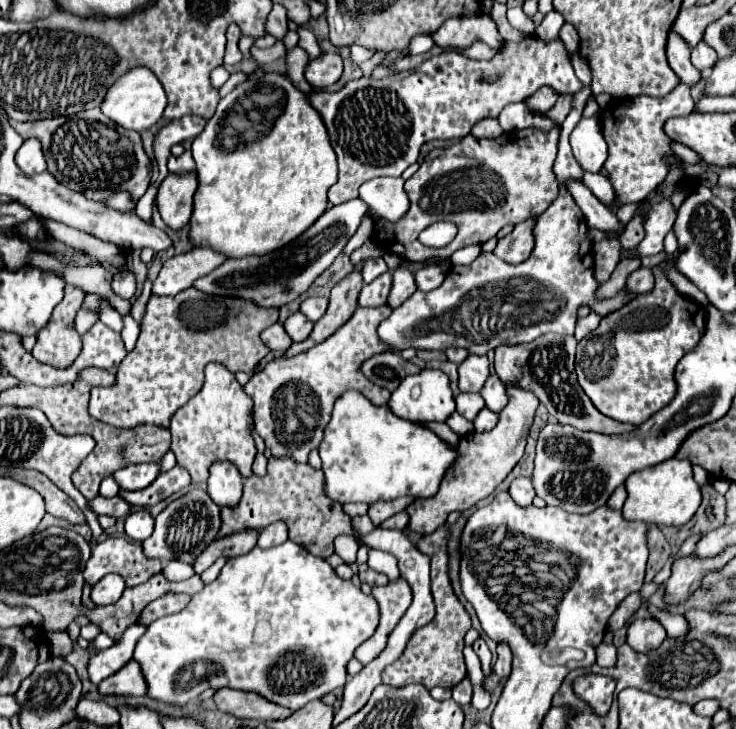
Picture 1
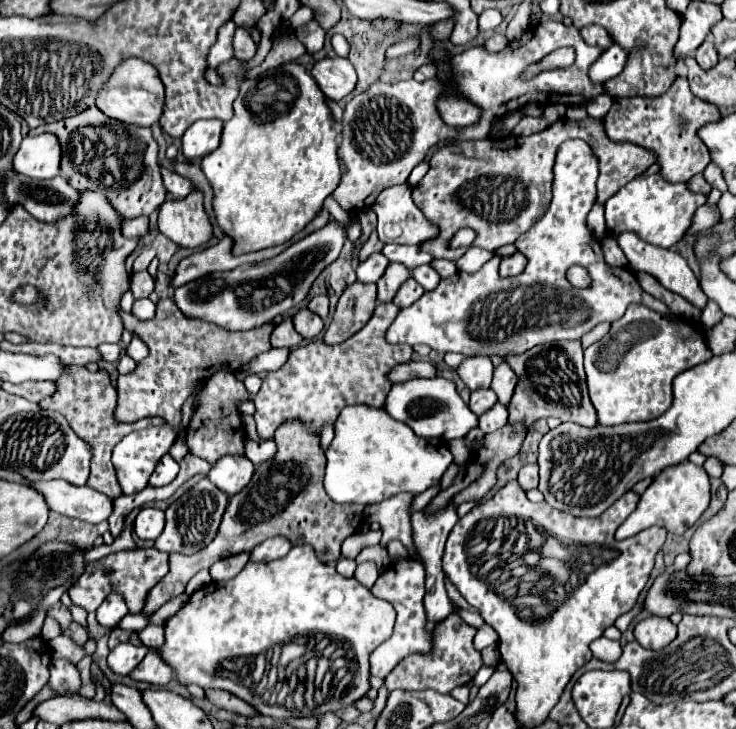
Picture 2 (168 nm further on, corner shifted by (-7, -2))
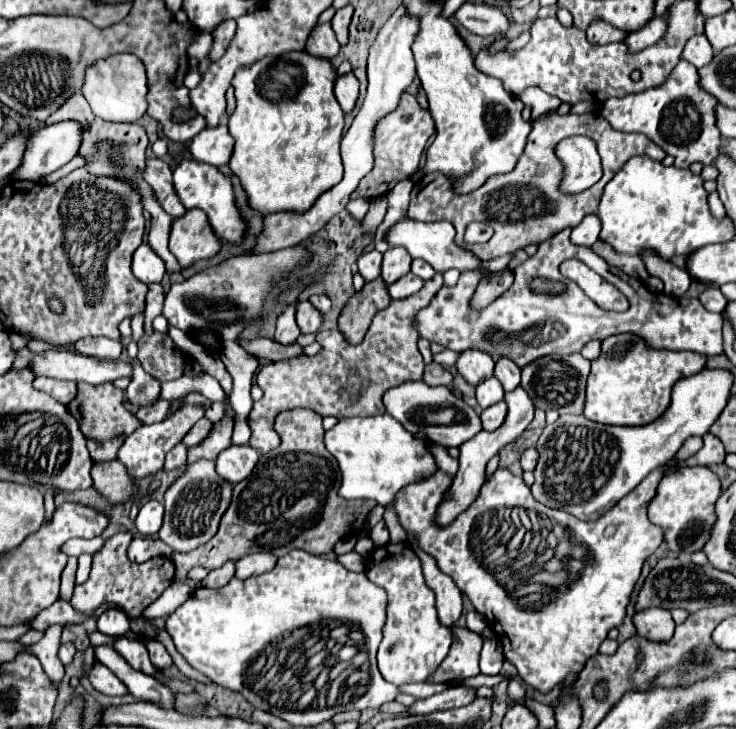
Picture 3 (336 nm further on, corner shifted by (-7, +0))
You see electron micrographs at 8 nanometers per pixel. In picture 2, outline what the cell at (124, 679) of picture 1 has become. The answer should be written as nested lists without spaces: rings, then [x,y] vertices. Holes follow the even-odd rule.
[[[151,650],[129,676],[133,680],[149,682],[149,684],[159,686],[159,688],[163,688],[165,684],[169,684],[173,680],[171,668],[167,668],[167,664],[163,664],[163,660],[159,660],[159,656],[155,656],[155,652],[151,652]]]

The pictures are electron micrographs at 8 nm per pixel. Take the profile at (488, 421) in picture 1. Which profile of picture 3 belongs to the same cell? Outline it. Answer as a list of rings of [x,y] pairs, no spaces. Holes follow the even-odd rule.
[[[499,402],[499,404],[495,404],[495,406],[485,408],[485,410],[483,410],[483,414],[481,414],[483,428],[485,428],[487,432],[497,430],[497,428],[503,424],[505,416],[507,416],[507,404],[505,404],[505,402]]]

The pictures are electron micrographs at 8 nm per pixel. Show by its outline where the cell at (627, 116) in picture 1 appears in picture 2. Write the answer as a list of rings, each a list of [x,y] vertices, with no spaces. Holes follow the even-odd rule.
[[[677,78],[671,90],[657,98],[615,98],[611,110],[603,118],[603,124],[611,142],[629,142],[651,150],[657,158],[659,174],[663,176],[663,180],[675,184],[687,182],[695,174],[703,172],[705,166],[711,162],[707,146],[699,138],[695,138],[697,128],[711,120],[719,120],[717,106],[697,98],[689,90],[687,78]]]

